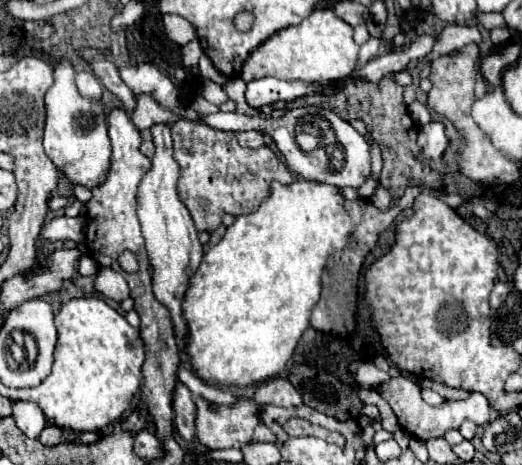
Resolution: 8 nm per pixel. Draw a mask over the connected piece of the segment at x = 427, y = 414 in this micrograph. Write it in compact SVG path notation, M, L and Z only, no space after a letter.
M398 377L398 379L390 379L390 381L382 383L378 387L378 393L382 395L382 399L396 413L400 427L404 431L408 431L412 437L418 437L422 441L432 439L432 437L444 437L446 431L460 429L462 421L466 421L466 419L474 421L476 425L484 425L490 419L490 405L488 405L488 401L482 393L470 393L470 397L466 401L446 401L440 407L432 407L422 399L420 387L416 383L412 383L410 379L406 379L406 377Z

